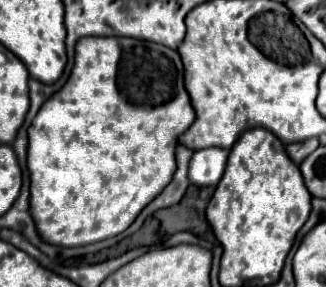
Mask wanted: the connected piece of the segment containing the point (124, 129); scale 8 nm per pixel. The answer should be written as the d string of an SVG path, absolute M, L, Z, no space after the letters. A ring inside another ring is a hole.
M82 37L76 43L76 59L72 67L72 79L68 77L66 85L54 93L46 105L38 111L36 119L32 121L28 129L28 169L30 169L30 213L34 213L34 221L38 221L38 233L42 233L42 239L52 245L60 247L78 247L88 243L98 243L108 237L114 237L128 229L132 221L138 217L138 213L156 197L162 193L162 189L172 181L172 175L176 171L176 145L178 137L194 123L196 113L190 103L188 91L184 89L184 67L180 61L178 51L142 41L142 39L130 39L130 37Z

